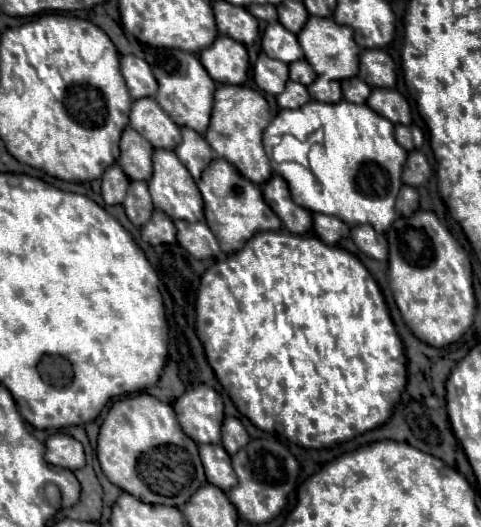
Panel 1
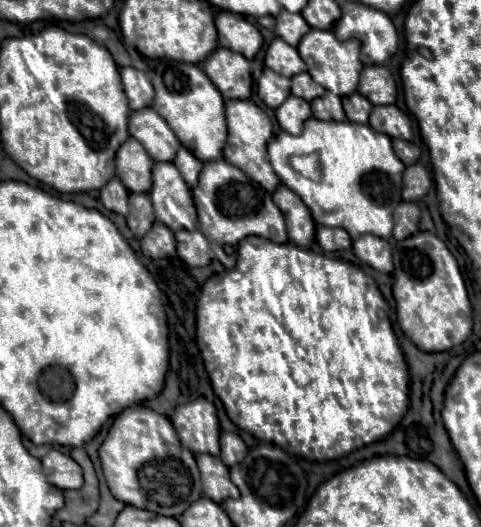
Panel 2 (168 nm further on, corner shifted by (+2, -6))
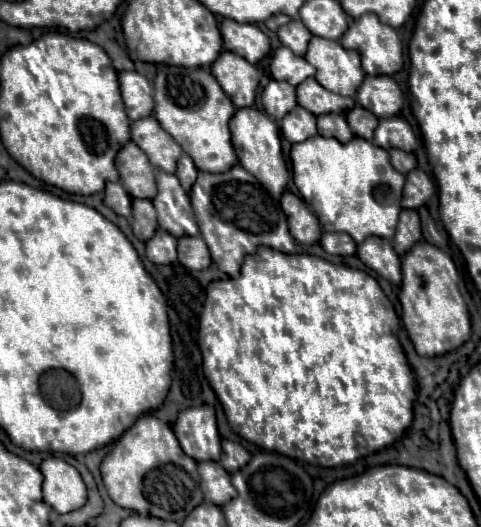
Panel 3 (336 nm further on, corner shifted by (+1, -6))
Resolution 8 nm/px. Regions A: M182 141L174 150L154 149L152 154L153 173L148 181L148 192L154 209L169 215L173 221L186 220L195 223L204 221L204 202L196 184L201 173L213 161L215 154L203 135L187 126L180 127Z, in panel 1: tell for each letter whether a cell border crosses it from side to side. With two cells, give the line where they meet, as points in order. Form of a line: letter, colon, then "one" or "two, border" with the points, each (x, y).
A: two, border (174, 150), (178, 159), (195, 181)

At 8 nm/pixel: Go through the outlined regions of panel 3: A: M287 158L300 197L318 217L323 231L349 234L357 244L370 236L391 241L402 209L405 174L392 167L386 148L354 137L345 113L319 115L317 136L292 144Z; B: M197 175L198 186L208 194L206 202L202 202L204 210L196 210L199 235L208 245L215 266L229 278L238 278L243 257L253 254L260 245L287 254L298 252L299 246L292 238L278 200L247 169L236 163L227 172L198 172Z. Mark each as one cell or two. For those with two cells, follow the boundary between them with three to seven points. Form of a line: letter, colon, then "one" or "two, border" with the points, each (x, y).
A: two, border (317, 134), (333, 136), (341, 142), (348, 141), (353, 137)
B: one

